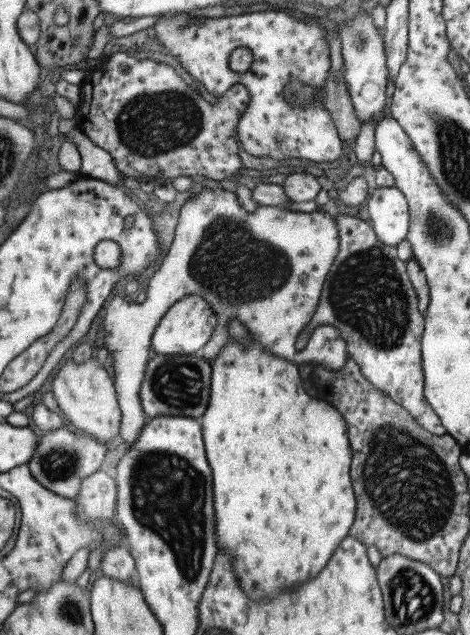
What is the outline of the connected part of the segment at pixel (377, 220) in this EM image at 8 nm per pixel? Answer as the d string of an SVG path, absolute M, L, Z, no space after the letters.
M376 187L365 202L370 226L382 244L395 247L405 240L408 209L404 195L396 187Z

